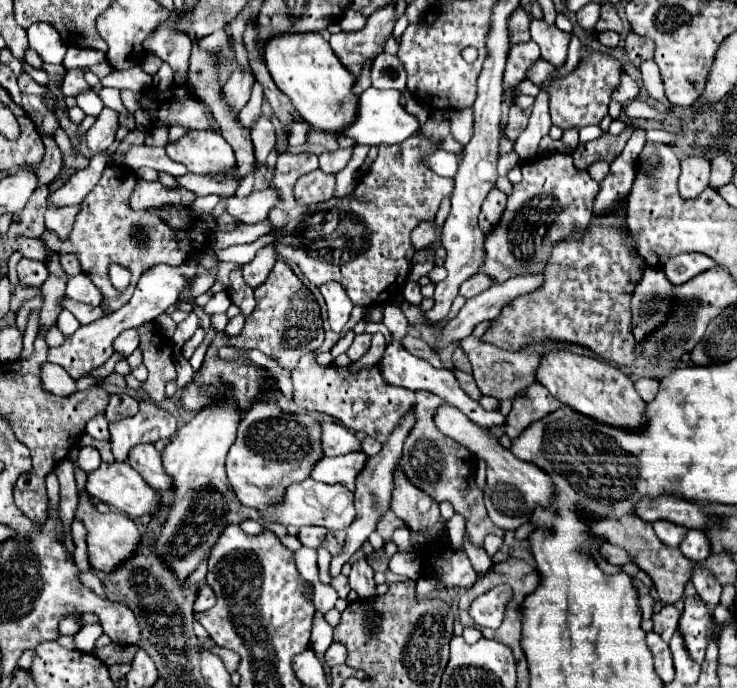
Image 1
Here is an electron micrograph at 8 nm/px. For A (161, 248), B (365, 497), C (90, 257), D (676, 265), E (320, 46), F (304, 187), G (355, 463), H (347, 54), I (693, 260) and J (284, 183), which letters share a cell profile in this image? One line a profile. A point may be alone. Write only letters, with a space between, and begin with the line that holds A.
A C
B
D I
E
F
G
H
J

